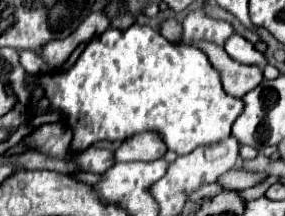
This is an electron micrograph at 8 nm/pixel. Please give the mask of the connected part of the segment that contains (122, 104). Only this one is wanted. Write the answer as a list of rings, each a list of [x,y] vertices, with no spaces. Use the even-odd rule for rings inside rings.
[[[133,23],[125,29],[109,27],[105,33],[91,39],[75,65],[67,71],[51,71],[45,75],[27,73],[31,87],[31,115],[59,113],[71,127],[73,151],[85,151],[97,141],[125,141],[143,131],[155,131],[165,141],[167,149],[177,155],[191,153],[201,145],[221,143],[231,135],[233,121],[243,113],[245,103],[229,95],[221,85],[221,73],[211,65],[209,57],[191,45],[171,43],[149,25]]]

